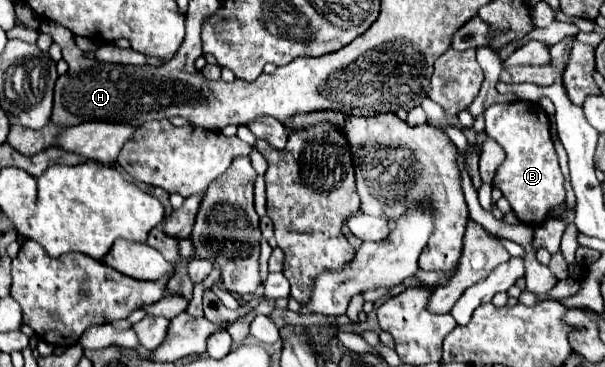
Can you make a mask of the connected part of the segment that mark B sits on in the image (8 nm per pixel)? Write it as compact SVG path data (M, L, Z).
M514 100L508 104L492 104L484 112L486 134L492 136L504 150L506 160L498 168L494 184L512 204L514 214L522 224L532 228L544 224L548 212L566 200L564 176L558 166L554 142L550 138L550 120L538 102Z

